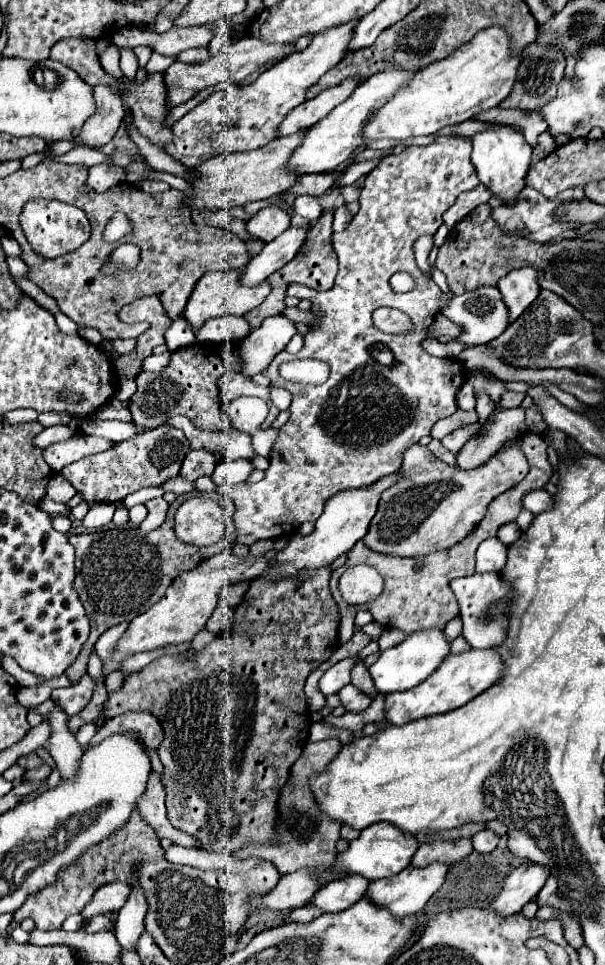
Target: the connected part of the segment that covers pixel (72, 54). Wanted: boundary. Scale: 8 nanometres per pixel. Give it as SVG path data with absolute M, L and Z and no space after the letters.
M85 38L59 40L51 48L51 60L67 64L91 86L95 86L95 84L119 86L119 82L113 76L105 74L105 70L101 68L101 64L95 56L95 40L85 40Z

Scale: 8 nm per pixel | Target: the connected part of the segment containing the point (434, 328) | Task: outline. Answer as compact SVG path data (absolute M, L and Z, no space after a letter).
M437 314L435 322L433 322L433 324L429 326L429 330L427 330L427 338L439 338L439 336L443 336L443 334L447 334L447 336L451 336L451 338L457 338L457 332L461 332L461 330L457 328L457 324L453 324L451 320L445 320L445 316Z

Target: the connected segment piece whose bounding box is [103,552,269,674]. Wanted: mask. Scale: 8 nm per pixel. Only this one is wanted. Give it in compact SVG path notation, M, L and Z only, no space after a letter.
M223 552L223 554L217 554L213 558L203 560L193 570L177 576L173 580L173 584L167 588L165 596L157 604L153 604L149 610L145 610L137 618L133 618L127 632L121 636L121 640L117 644L117 652L115 652L113 660L103 668L103 674L117 670L119 660L127 654L165 648L165 646L171 646L171 644L191 642L195 638L195 634L205 628L207 620L211 618L213 610L217 608L221 588L235 584L239 580L253 580L253 578L261 576L265 572L267 564L269 562L263 556L247 554L245 558L239 558L233 552Z

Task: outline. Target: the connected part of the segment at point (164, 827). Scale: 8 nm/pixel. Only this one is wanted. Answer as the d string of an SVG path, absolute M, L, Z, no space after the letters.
M151 772L149 788L145 790L145 796L141 796L139 814L155 830L157 838L169 838L179 846L197 848L199 840L195 836L171 826L171 822L167 818L167 808L165 808L165 788L163 788L161 780L155 776L155 772Z

